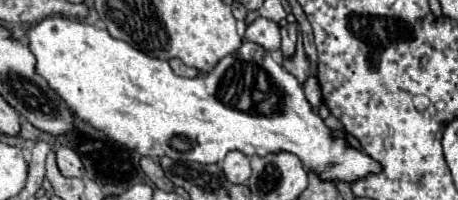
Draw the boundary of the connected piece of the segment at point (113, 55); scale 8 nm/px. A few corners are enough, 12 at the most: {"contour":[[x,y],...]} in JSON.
{"contour":[[45,17],[37,75],[155,159],[289,151],[321,179],[381,171],[245,41],[175,75],[105,29]]}

